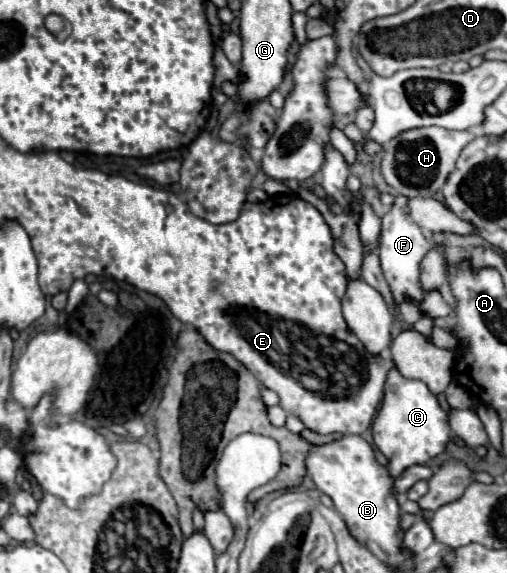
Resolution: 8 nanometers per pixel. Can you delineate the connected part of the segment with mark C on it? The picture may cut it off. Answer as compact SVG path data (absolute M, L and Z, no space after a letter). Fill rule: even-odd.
M392 369L384 385L382 407L372 423L372 435L374 445L388 459L388 473L396 479L404 469L424 465L432 457L440 455L450 441L452 431L448 425L448 413L440 409L436 395L432 395L422 381L404 379L396 369Z

